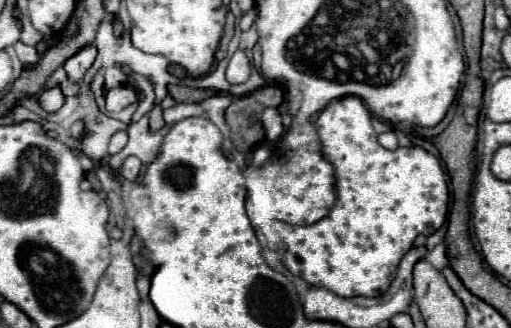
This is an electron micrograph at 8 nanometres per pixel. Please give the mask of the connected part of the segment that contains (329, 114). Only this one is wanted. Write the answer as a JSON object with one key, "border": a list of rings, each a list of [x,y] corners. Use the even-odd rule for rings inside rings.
{"border":[[[346,96],[330,102],[316,120],[316,130],[322,142],[324,156],[334,164],[336,176],[346,180],[346,188],[336,188],[338,200],[334,210],[314,224],[286,224],[270,216],[270,212],[247,212],[255,233],[274,232],[288,246],[284,254],[284,266],[294,276],[300,274],[310,286],[324,286],[330,292],[352,298],[352,296],[380,296],[388,290],[396,276],[402,256],[412,248],[418,234],[434,234],[446,220],[448,212],[448,182],[440,160],[424,148],[396,148],[386,150],[380,146],[378,136],[370,122],[370,112],[358,96]]]}

